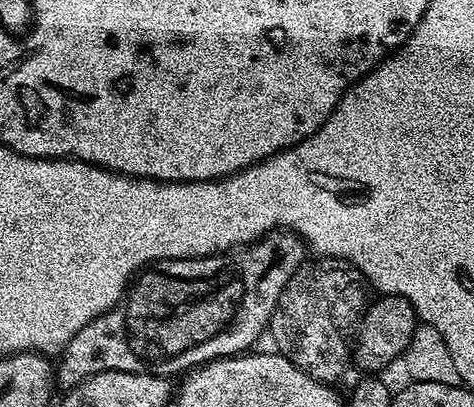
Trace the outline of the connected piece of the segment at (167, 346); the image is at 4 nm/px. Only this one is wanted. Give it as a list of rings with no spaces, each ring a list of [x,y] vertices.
[[[286,230],[268,232],[267,235],[261,237],[260,240],[255,241],[255,252],[249,256],[249,262],[247,262],[247,290],[249,290],[249,292],[247,292],[247,296],[245,296],[245,318],[243,318],[243,322],[241,322],[241,324],[245,324],[245,320],[249,322],[251,334],[249,334],[249,336],[247,336],[247,334],[241,334],[241,336],[233,336],[233,334],[229,334],[227,346],[223,346],[223,336],[221,336],[221,340],[217,340],[217,342],[209,342],[209,346],[201,346],[201,344],[197,344],[197,342],[193,342],[193,340],[191,340],[191,334],[183,334],[183,298],[181,298],[181,282],[167,280],[167,284],[165,284],[165,280],[163,280],[163,278],[149,278],[149,296],[147,296],[145,286],[143,286],[143,290],[135,292],[135,300],[131,298],[131,295],[129,295],[129,298],[123,298],[119,301],[119,303],[112,306],[111,309],[105,314],[101,314],[96,320],[89,322],[81,330],[77,330],[77,334],[73,334],[73,338],[68,344],[65,345],[65,347],[63,347],[61,355],[58,357],[58,360],[60,359],[59,364],[57,360],[58,387],[60,384],[60,386],[63,387],[63,390],[76,388],[82,380],[87,380],[90,376],[96,376],[102,372],[149,372],[156,376],[166,376],[171,378],[174,377],[174,372],[184,371],[183,373],[186,373],[188,370],[194,369],[196,366],[202,366],[210,361],[222,360],[228,356],[246,353],[252,346],[258,345],[257,343],[261,340],[262,334],[264,335],[264,333],[268,331],[271,323],[271,315],[277,306],[277,302],[281,298],[281,294],[285,290],[285,286],[289,286],[289,278],[293,278],[295,271],[305,262],[306,256],[303,255],[308,255],[308,252],[309,249],[305,241],[302,240],[302,238],[300,238],[300,236],[298,236],[295,232],[288,232]]]

